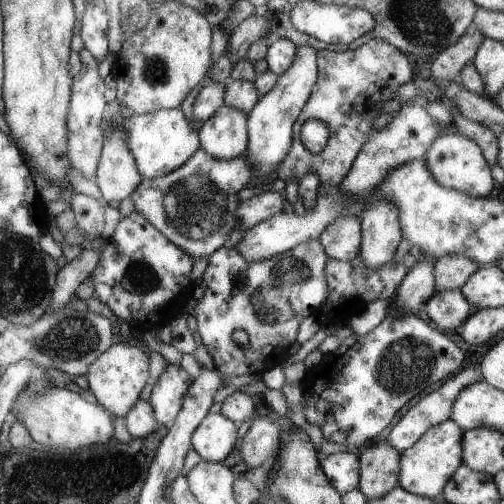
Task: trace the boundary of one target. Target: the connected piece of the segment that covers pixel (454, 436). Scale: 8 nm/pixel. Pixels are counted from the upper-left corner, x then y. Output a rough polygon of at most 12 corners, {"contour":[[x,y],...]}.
{"contour":[[452,419],[401,452],[398,486],[433,500],[463,463]]}

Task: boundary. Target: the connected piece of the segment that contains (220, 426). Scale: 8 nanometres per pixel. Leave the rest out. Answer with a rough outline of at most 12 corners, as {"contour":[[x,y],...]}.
{"contour":[[209,412],[193,432],[191,448],[220,463],[236,446],[238,427]]}

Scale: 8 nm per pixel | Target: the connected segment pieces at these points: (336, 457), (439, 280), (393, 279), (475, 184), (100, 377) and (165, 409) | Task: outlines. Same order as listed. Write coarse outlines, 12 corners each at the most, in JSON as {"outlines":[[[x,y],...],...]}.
{"outlines":[[[343,453],[321,460],[342,494],[359,483],[359,457]],[[442,255],[433,264],[436,289],[455,289],[479,268],[471,258]],[[328,259],[315,312],[331,333],[373,300],[394,298],[404,262]],[[438,135],[424,158],[446,188],[488,197],[496,186],[480,146]],[[114,343],[86,374],[97,402],[124,418],[151,382],[149,357]],[[167,363],[152,382],[158,424],[172,424],[194,379]]]}

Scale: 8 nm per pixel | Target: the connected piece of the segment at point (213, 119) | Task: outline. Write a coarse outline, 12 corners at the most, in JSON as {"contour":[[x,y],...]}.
{"contour":[[222,105],[199,129],[200,147],[224,160],[245,154],[247,118]]}

